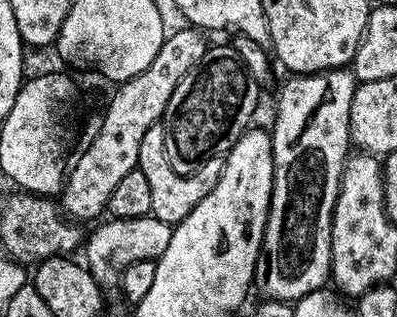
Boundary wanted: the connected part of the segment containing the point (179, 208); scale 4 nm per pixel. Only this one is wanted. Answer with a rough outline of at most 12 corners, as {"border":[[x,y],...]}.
{"border":[[163,125],[138,144],[151,217],[181,222],[218,184],[224,158],[179,174]]}

